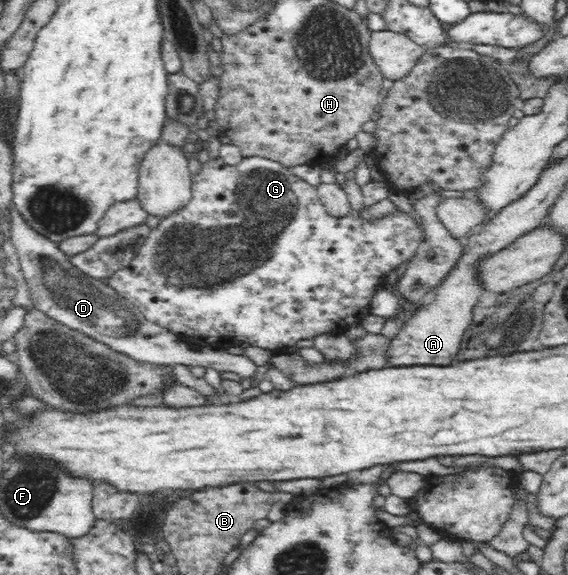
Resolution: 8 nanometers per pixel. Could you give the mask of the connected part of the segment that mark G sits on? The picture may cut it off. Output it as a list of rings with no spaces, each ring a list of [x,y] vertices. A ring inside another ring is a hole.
[[[213,156],[207,163],[202,163],[201,170],[192,175],[192,180],[190,200],[177,211],[162,218],[149,233],[149,237],[141,245],[135,257],[128,261],[123,269],[109,276],[106,284],[123,299],[131,301],[135,308],[144,315],[147,322],[167,329],[174,334],[175,338],[185,337],[185,335],[197,337],[201,343],[205,341],[205,347],[209,347],[209,343],[219,343],[219,341],[223,343],[243,341],[243,343],[249,343],[249,346],[275,351],[275,349],[285,349],[285,347],[294,348],[300,340],[314,339],[330,331],[335,333],[335,329],[339,327],[357,325],[369,313],[373,295],[377,289],[386,284],[387,275],[395,269],[402,270],[405,264],[409,263],[411,257],[417,253],[424,236],[424,231],[417,225],[413,216],[400,209],[378,218],[374,217],[371,221],[360,216],[355,217],[350,213],[331,216],[319,199],[314,185],[295,175],[291,168],[264,157],[244,157],[243,161],[237,165],[229,165],[219,156]]]

